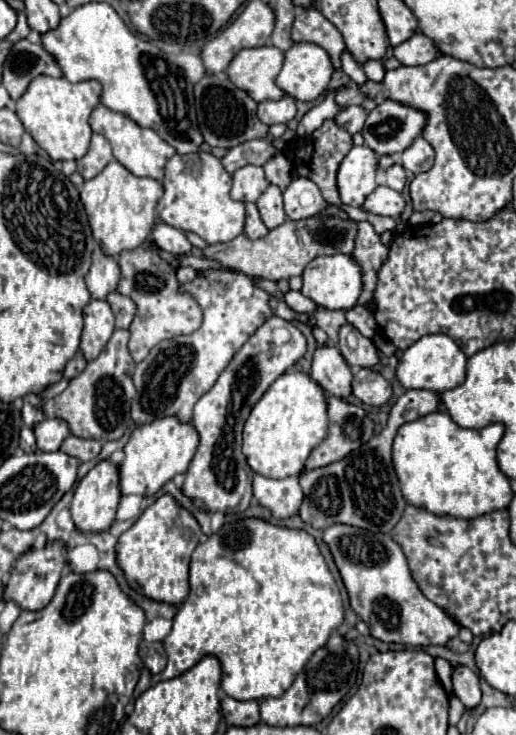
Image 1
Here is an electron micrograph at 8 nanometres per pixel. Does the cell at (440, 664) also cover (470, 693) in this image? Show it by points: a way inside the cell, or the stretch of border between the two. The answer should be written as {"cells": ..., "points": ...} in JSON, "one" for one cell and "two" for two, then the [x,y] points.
{"cells":"two","points":[[454,694],[452,676],[455,665]]}

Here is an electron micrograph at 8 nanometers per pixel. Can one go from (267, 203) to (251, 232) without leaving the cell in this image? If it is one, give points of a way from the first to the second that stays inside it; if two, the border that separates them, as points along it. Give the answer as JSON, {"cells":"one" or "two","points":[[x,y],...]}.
{"cells":"two","points":[[256,203],[261,219],[263,220],[265,227],[267,227],[269,231]]}

